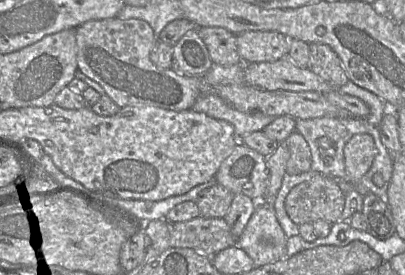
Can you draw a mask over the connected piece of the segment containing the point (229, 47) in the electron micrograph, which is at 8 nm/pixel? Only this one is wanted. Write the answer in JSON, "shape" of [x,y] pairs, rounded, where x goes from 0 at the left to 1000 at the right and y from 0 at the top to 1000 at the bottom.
{"shape":[[[489,98],[489,120],[528,233],[570,240],[598,225],[573,116],[551,98]]]}

